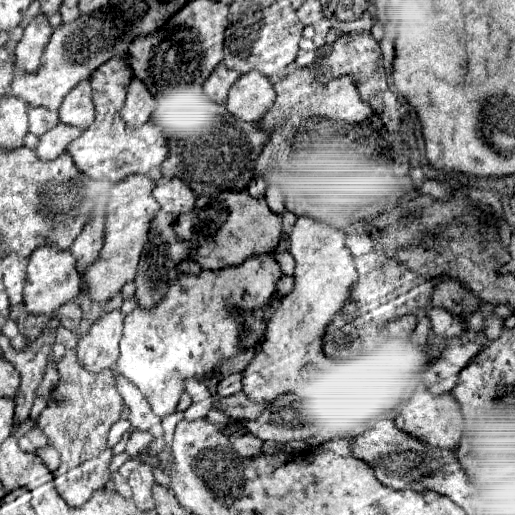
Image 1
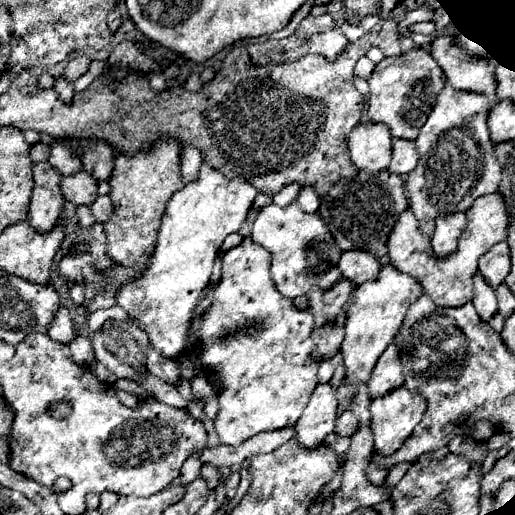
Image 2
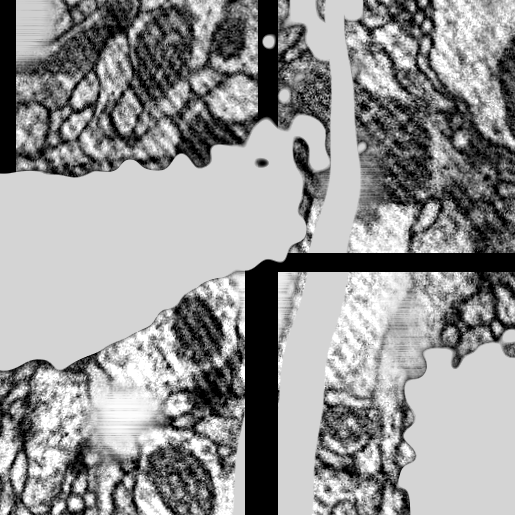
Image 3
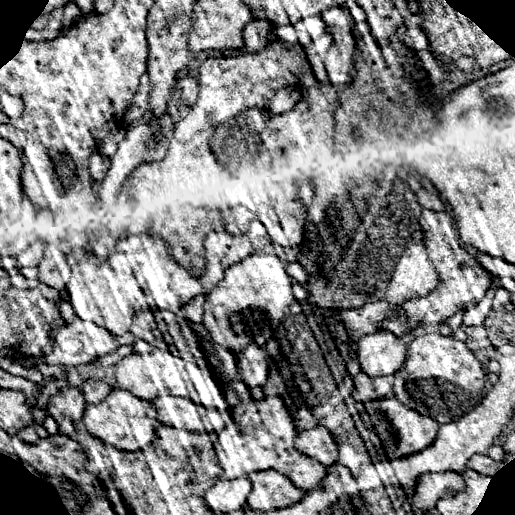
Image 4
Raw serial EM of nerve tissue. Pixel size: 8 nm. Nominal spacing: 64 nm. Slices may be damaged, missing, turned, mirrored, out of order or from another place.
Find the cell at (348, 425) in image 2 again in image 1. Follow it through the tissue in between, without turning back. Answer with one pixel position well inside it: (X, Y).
(71, 315)

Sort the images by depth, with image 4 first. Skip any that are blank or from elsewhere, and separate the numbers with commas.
4, 1, 2, 3

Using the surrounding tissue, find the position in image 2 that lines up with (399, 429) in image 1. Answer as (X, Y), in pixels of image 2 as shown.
(36, 288)

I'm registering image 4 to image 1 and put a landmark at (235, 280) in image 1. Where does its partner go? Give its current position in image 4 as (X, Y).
(216, 266)

